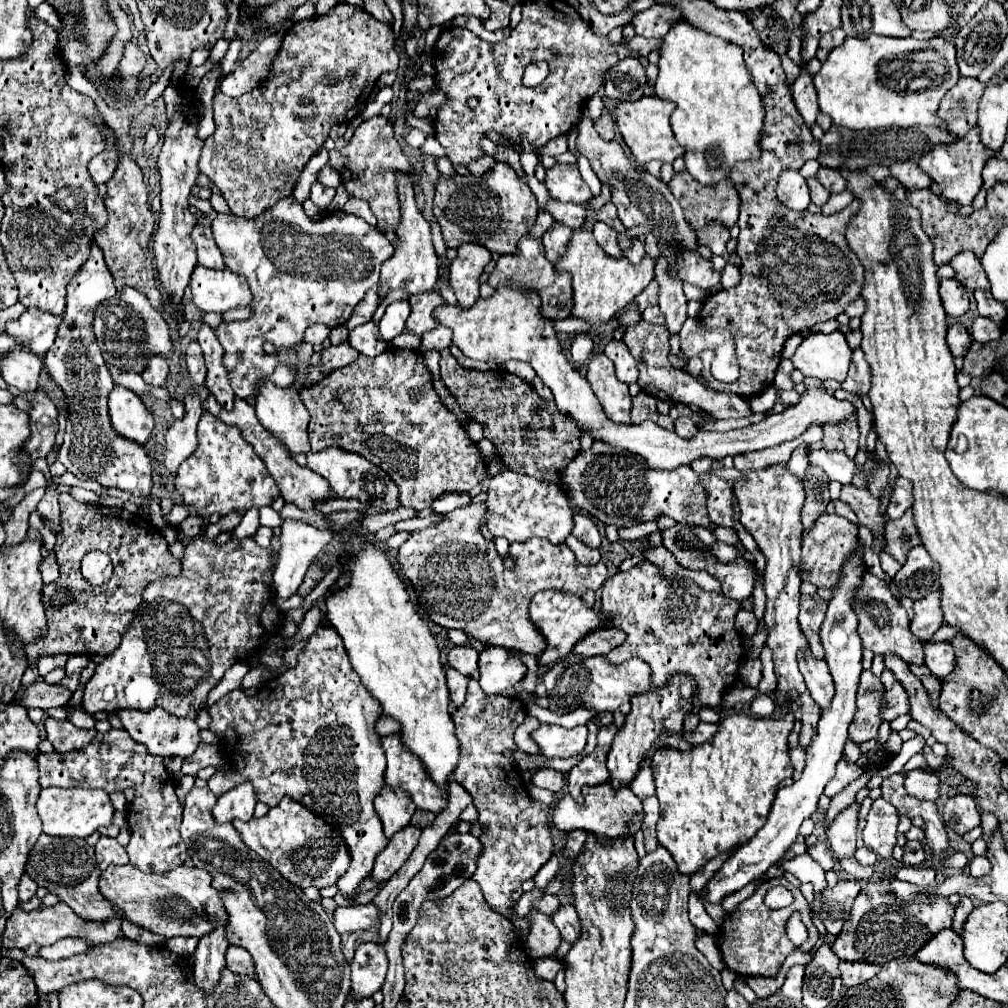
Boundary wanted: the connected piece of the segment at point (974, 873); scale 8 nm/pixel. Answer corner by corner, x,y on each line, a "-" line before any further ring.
975,857
969,863
969,869
971,869
971,877
983,877
991,871
991,863
989,863
987,857

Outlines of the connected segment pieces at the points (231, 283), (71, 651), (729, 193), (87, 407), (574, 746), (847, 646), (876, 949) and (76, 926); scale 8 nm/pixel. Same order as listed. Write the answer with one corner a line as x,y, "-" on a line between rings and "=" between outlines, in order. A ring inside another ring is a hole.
195,267
189,283
193,291
193,303
201,311
225,313
237,307
247,307
253,299
247,279
229,269
205,269
=
63,493
59,497
59,505
61,505
61,531
55,535
57,537
55,555
57,555
61,575
55,583
43,585
43,589
41,589
41,601
45,605
49,631
45,633
45,639
41,639
41,643
35,643
33,647
29,647
29,651
27,651
29,665
37,663
41,657
59,655
59,653
65,653
65,655
75,655
75,653
109,655
109,653
113,653
121,643
121,637
125,633
125,627
129,625
129,619
133,617
133,611
141,603
141,595
147,589
147,585
153,581
159,581
163,577
179,577
181,575
181,563
169,553
169,543
165,541
163,533
157,531
141,515
129,513
123,507
103,507
103,505
79,503
69,493
-
89,551
103,551
113,561
113,577
105,585
91,585
81,575
81,559
=
683,171
683,173
673,175
673,179
669,181
669,189
675,195
675,199
681,203
685,211
685,219
695,231
707,227
709,223
719,223
719,225
725,225
727,229
731,229
737,223
739,195
735,193
731,179
729,183
717,183
717,187
701,187
701,183
697,183
695,179
691,179
687,171
=
93,243
87,263
77,271
77,275
67,285
67,307
63,313
63,323
59,325
57,339
45,355
47,375
65,395
67,423
65,423
65,443
57,451
57,461
61,461
71,473
83,481
97,481
103,487
117,487
135,497
147,497
151,493
151,463
147,449
127,437
117,435
109,417
107,397
113,391
113,375
101,357
95,333
93,317
95,309
111,301
117,295
113,275
101,259
101,251
=
541,725
531,737
545,757
575,757
585,749
587,727
565,729
561,725
=
859,549
857,555
853,555
853,559
845,563
841,583
833,589
833,599
829,601
829,609
825,613
825,621
819,631
821,643
825,647
825,661
835,681
835,697
831,701
831,707
821,713
821,719
817,723
817,739
813,739
813,743
807,747
807,759
805,759
805,769
801,773
801,779
797,779
791,787
781,787
777,791
777,797
773,801
773,807
769,811
765,825
757,831
757,835
749,843
745,843
745,847
739,847
733,855
729,855
729,859
721,865
721,869
699,893
699,899
703,903
721,905
721,901
727,895
731,895
733,891
739,891
749,881
759,879
771,865
775,865
781,859
781,855
791,847
795,837
799,835
801,823
815,813
817,801
825,785
835,777
835,765
843,757
843,745
847,741
847,727
855,715
855,691
857,691
857,679
861,673
863,645
857,633
857,615
851,609
853,591
859,587
861,575
865,571
861,559
863,559
863,551
=
889,867
881,874
876,883
867,883
867,893
861,891
855,901
849,919
845,921
841,933
835,937
831,949
841,961
863,961
863,963
873,963
873,965
885,965
891,959
903,957
903,955
915,955
931,937
935,937
939,931
949,929
953,925
953,905
945,897
935,897
935,899
925,899
923,901
901,901
895,899
889,891
885,891
885,884
889,879
895,878
897,868
=
57,903
53,907
41,905
39,909
33,909
33,911
23,911
23,909
17,907
7,921
7,927
5,927
5,933
3,933
3,947
5,949
15,949
15,947
25,949
31,943
39,943
43,947
43,945
53,945
55,941
59,941
63,937
83,937
91,945
111,943
113,939
119,937
119,931
121,931
119,919
111,919
111,921
105,921
105,923
89,923
89,921
77,917
71,911
71,907
65,905
65,903

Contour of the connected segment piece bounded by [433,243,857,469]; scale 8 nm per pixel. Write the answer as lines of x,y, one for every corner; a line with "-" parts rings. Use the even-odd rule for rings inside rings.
465,243
457,249
457,257
451,261
451,287
457,295
457,301
461,307
443,305
433,311
433,317
439,325
445,325
453,331
453,345
457,345
465,357
477,359
477,361
491,361
505,363
509,359
527,361
537,375
543,379
543,383
553,391
555,405
561,413
569,415
581,429
583,435
591,435
595,441
603,441
607,445
627,449
631,453
641,455
649,467
653,469
677,469
681,465
691,465
693,461
701,457
709,457
715,461
723,461
725,457
737,457
745,455
749,451
775,447
783,441
797,439
803,435
811,425
841,425
845,419
857,413
857,407
843,399
835,399
823,389
807,389
805,395
801,395
799,403
793,407
787,407
781,413
769,415
767,419
741,427
731,431
705,431
701,429
691,439
681,439
673,431
667,431
659,427
653,421
643,421
639,425
619,425
607,419
603,407
599,405
597,397
593,395
589,383
585,377
579,375
579,371
565,359
557,333
551,327
551,323
541,315
541,299
537,293
523,293
521,289
501,285
489,299
479,299
479,277
483,273
483,267
491,261
491,253
477,245
477,243
-
475,303
475,305
473,305
-
473,305
473,307
471,307
-
469,307
469,309
463,309

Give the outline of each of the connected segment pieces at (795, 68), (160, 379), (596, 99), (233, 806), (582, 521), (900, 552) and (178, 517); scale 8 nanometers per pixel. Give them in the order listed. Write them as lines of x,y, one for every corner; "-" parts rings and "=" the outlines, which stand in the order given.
783,55
783,57
781,57
781,61
783,61
783,69
785,69
787,77
791,77
791,79
789,79
789,83
793,83
793,81
797,79
797,75
801,73
801,67
799,67
793,59
789,59
787,55
=
155,355
155,357
149,361
147,369
141,373
141,377
143,377
145,383
155,385
155,387
161,387
161,385
165,383
165,379
167,379
167,373
169,373
167,361
161,359
161,355
=
595,94
591,98
589,98
587,102
587,109
589,116
593,120
599,119
604,109
604,103
601,97
=
241,783
217,799
217,805
213,807
213,819
217,823
231,823
233,819
249,821
253,817
255,803
257,799
253,795
253,787
249,787
249,783
=
583,513
573,515
573,535
577,539
599,539
597,525
=
907,509
901,519
895,519
895,521
889,519
885,523
885,539
887,539
885,551
891,553
899,563
905,563
909,549
921,543
917,537
911,509
=
173,505
173,509
171,509
167,515
163,515
163,519
165,519
169,525
179,525
187,515
189,515
189,511
187,511
183,505

